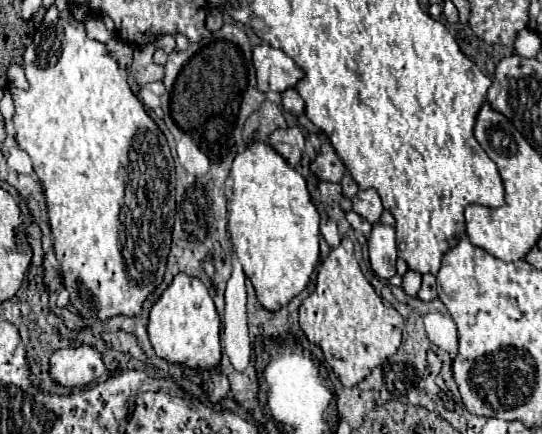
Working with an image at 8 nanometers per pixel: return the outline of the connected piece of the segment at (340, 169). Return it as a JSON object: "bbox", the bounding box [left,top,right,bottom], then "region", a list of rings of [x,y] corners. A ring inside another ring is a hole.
{"bbox":[310,141,346,183],"region":[[[324,141],[322,143],[322,151],[320,155],[310,163],[310,169],[316,173],[318,179],[324,179],[324,181],[332,181],[332,183],[338,183],[346,171],[342,159],[336,155],[334,147]]]}

